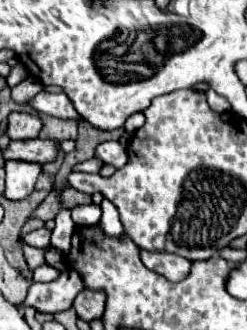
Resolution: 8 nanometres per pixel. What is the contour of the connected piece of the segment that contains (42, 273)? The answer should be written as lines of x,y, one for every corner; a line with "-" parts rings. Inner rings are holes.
43,265
43,267
35,269
33,281
53,281
53,279
57,279
59,275
61,275
61,271
57,271
57,269
49,267
49,265

